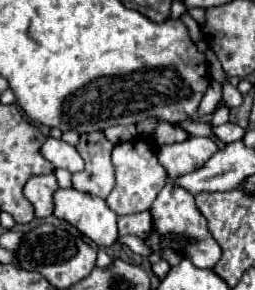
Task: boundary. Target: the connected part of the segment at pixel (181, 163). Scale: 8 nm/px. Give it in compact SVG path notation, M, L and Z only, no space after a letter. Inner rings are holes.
M191 136L179 144L167 144L157 150L157 160L165 168L167 178L175 180L175 176L183 176L201 168L213 154L217 152L217 144L209 138Z

